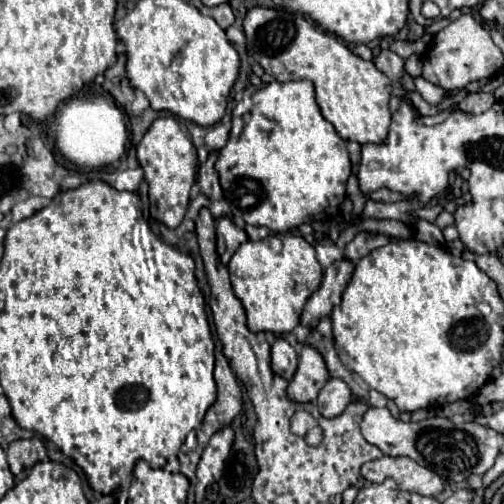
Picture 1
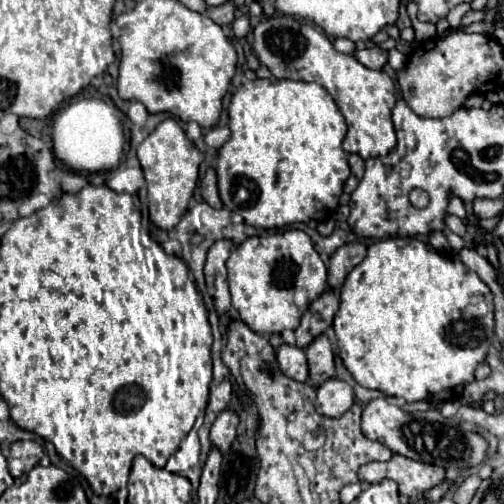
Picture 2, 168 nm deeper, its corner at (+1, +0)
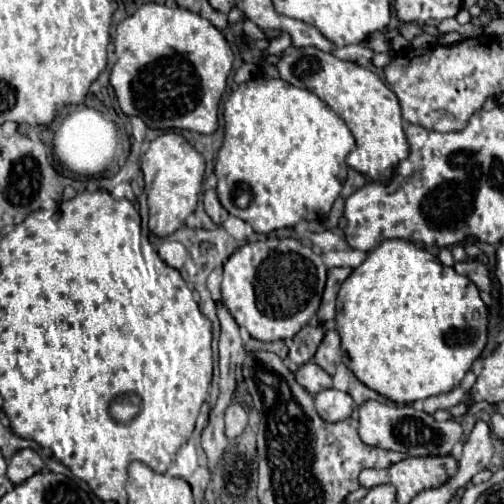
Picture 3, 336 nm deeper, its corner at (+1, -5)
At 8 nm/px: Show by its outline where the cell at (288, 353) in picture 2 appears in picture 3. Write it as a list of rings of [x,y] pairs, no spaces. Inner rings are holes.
[[[308,361],[306,365],[296,369],[296,381],[304,389],[308,389],[312,395],[332,387],[332,377],[322,367],[318,367],[314,361]]]

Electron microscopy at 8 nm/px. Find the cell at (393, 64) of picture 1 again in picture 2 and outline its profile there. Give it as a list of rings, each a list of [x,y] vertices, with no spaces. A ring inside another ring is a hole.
[[[374,46],[374,48],[360,48],[360,50],[356,50],[356,54],[354,54],[364,66],[368,66],[368,68],[372,68],[372,70],[382,70],[382,66],[388,62],[388,52],[386,50],[382,50],[382,48],[378,48],[378,46]]]

